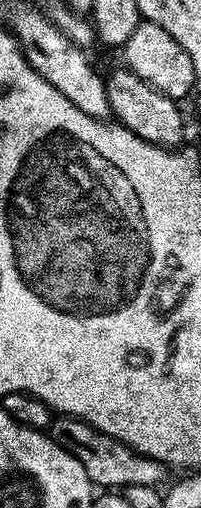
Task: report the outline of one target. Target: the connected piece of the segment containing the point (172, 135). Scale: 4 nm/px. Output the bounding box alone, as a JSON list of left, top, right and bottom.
[105,67,185,147]

